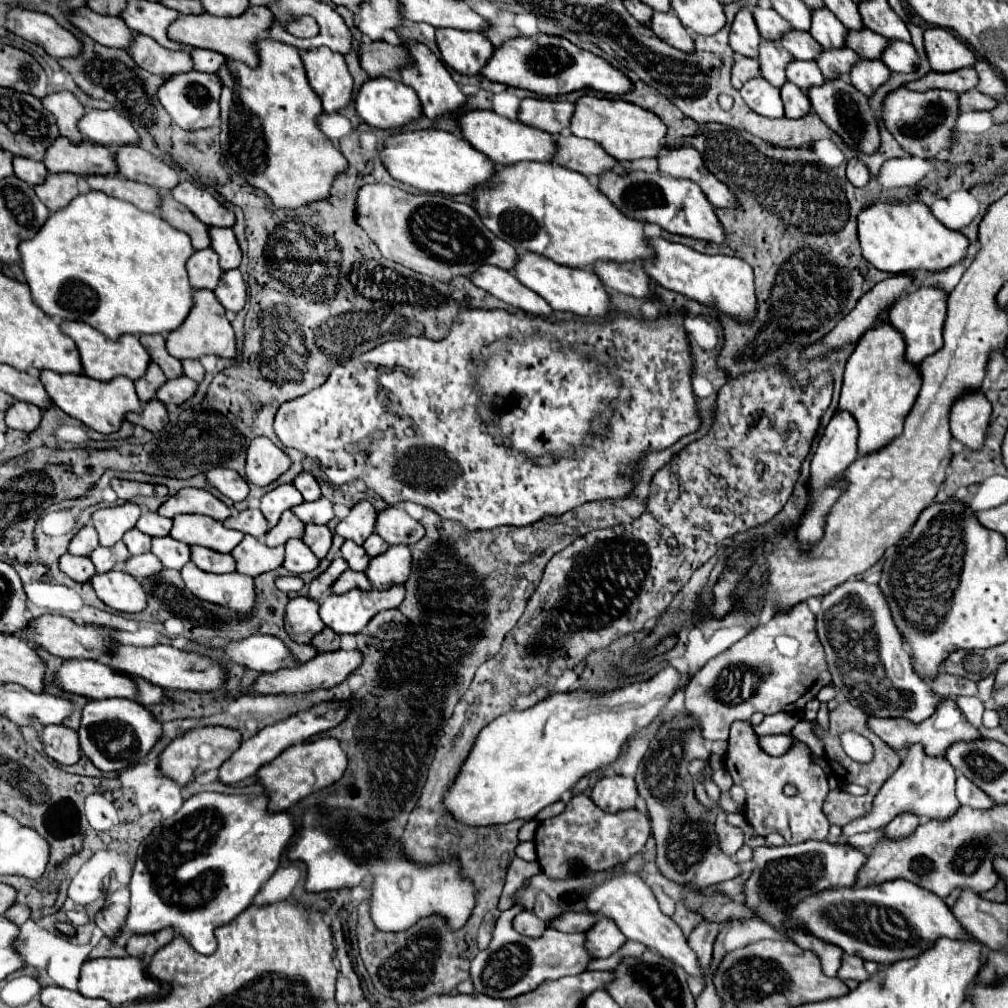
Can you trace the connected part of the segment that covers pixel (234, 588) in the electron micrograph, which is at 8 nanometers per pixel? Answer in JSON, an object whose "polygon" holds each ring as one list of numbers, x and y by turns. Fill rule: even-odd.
{"polygon":[[192,562,182,568,182,578,186,588,206,602,218,604,236,612,242,620,248,620,254,610,256,592,254,592,254,578,238,572,230,574,210,574,198,570]]}

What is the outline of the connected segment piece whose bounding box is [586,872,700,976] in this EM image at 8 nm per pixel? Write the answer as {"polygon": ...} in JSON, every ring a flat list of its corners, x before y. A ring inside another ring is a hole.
{"polygon":[[614,874,610,878,606,878,602,884,598,884,586,898,586,908,590,912,600,912,606,918,614,920,616,926,620,928,620,932,628,938,628,940,636,940,646,944,648,948,656,948,658,954,662,954,664,958,680,964,688,974,698,976,700,974,700,966,696,960,696,954,690,950,682,930,674,924,674,920,670,916,664,916,658,908,658,902,650,890,650,886,638,876,638,874]]}

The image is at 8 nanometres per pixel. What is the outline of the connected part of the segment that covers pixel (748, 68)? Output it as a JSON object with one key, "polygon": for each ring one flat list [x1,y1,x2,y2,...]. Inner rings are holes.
{"polygon":[[738,56,736,62,734,62,734,68,732,68,732,86,740,90,740,88,742,88,750,78,754,78,754,76,760,76,758,60]]}

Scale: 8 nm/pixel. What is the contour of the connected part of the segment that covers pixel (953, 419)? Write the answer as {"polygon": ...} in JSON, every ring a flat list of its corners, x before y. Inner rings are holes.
{"polygon":[[982,392,960,396,950,412,950,430,954,438,968,450,980,450,990,426,990,414,992,406]]}

